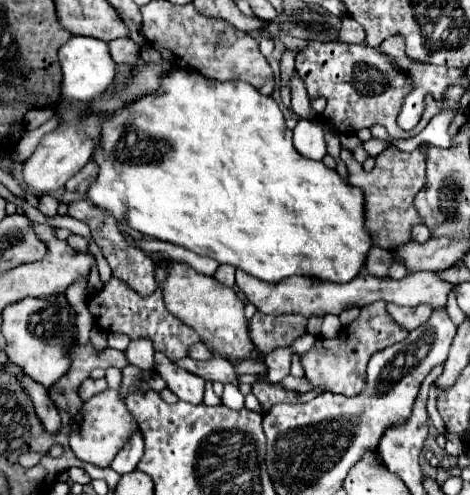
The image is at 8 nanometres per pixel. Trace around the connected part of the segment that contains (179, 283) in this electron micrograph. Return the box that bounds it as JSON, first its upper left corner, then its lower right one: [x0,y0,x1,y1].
[163,261,261,361]

